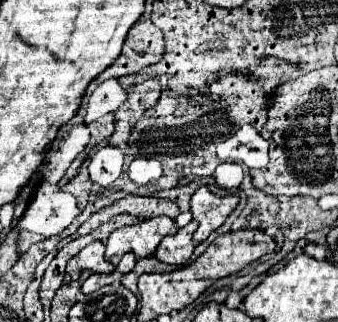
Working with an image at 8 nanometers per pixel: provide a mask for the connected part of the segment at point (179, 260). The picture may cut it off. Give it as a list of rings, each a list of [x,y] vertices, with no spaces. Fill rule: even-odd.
[[[190,221],[186,227],[178,229],[176,235],[162,239],[160,247],[156,251],[156,259],[162,263],[168,263],[168,265],[176,265],[176,267],[186,265],[188,259],[192,257],[192,251],[194,251],[192,235],[196,229],[198,229],[198,223]]]

